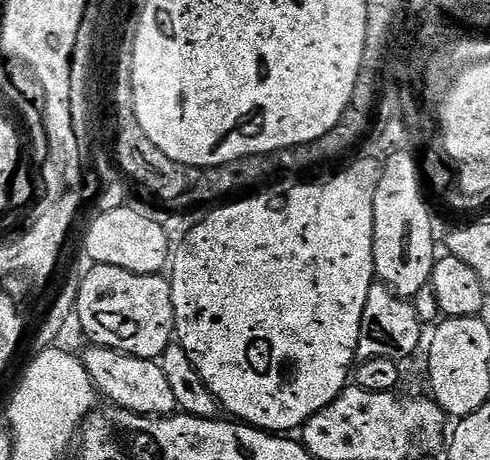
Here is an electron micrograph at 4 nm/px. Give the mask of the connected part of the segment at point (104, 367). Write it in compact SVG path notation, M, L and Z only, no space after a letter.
M97 346L87 347L86 353L81 353L82 365L88 370L92 378L95 389L107 396L109 403L116 408L123 408L129 412L135 412L141 416L173 416L179 411L176 402L176 394L172 391L168 383L168 377L164 374L161 363L158 360L145 360L129 356L123 352L117 352L111 348L99 348Z

